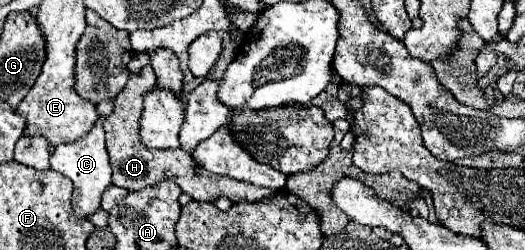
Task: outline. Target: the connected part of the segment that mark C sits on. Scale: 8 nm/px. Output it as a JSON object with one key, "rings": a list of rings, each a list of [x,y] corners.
{"rings":[[[97,123],[85,137],[75,143],[62,144],[55,148],[50,156],[50,166],[57,173],[65,175],[73,183],[73,209],[77,217],[89,217],[101,207],[101,195],[111,185],[111,165],[109,153],[105,147],[105,131],[103,125]]]}

